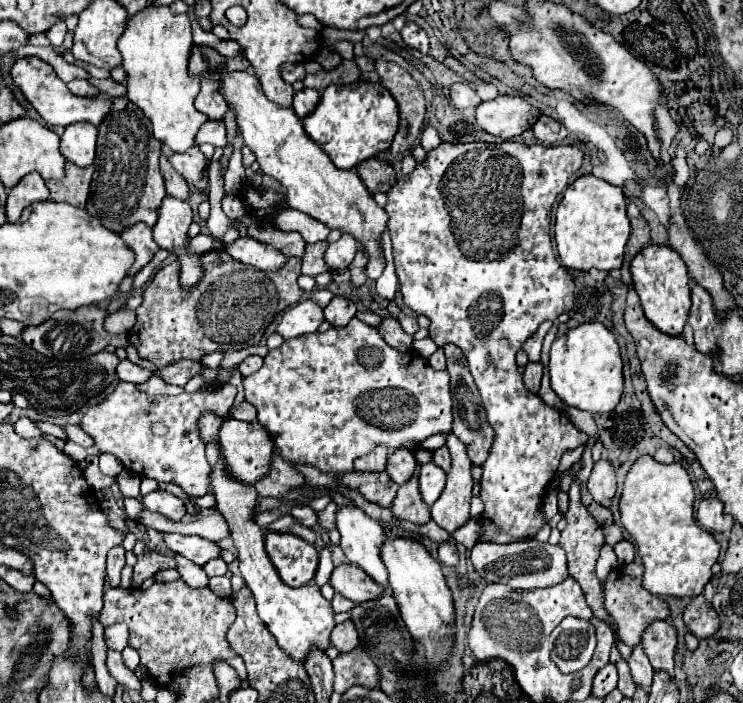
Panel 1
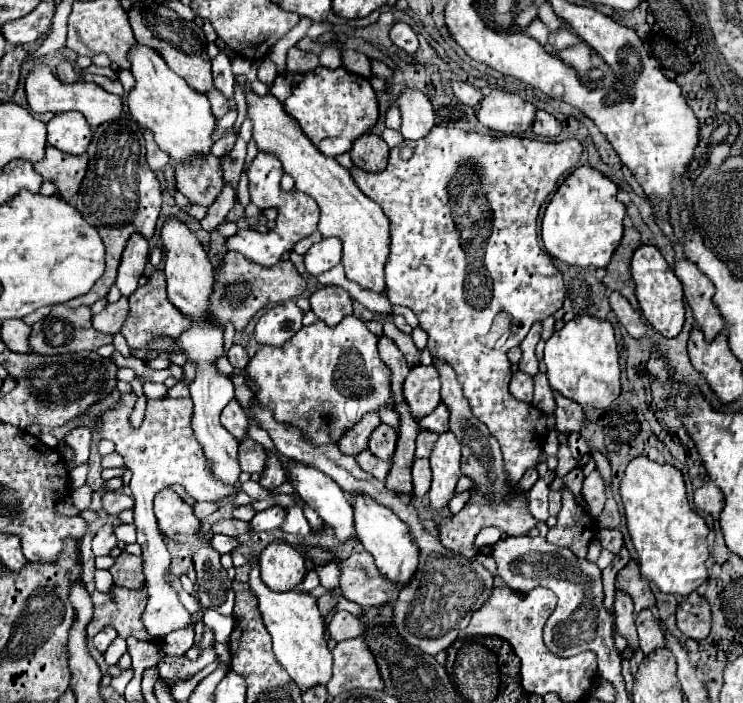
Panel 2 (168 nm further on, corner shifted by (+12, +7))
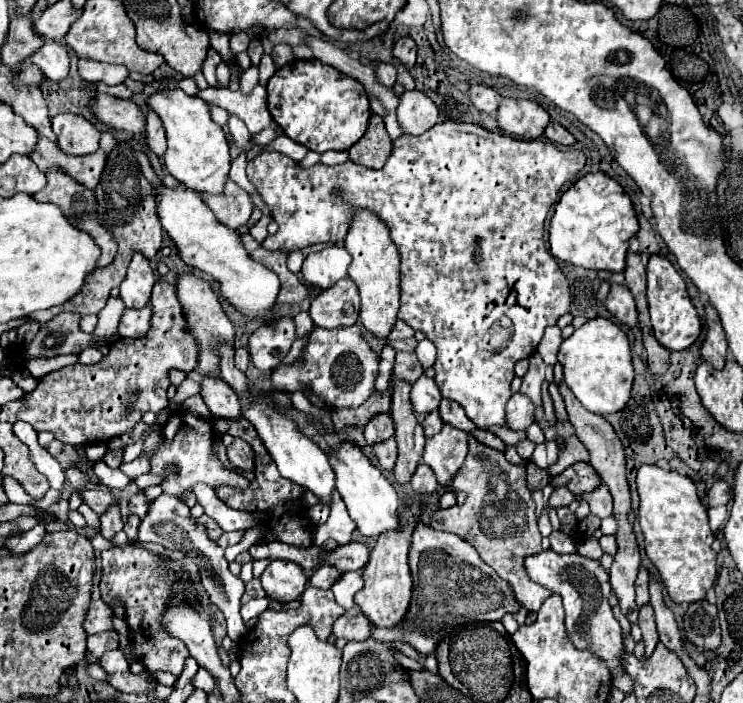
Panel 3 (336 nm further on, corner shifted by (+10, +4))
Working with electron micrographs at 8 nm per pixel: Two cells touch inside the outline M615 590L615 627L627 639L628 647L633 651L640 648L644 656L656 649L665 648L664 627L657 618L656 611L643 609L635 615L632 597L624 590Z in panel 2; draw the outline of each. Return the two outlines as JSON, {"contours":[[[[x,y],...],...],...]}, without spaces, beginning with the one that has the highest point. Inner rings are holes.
{"contours":[[[[615,589],[614,616],[615,627],[627,639],[628,647],[633,651],[639,648],[637,627],[635,624],[636,615],[634,613],[633,599],[624,590]]],[[[643,609],[636,614],[635,624],[639,639],[639,648],[644,656],[656,649],[665,648],[664,627],[656,616],[654,609]]]]}

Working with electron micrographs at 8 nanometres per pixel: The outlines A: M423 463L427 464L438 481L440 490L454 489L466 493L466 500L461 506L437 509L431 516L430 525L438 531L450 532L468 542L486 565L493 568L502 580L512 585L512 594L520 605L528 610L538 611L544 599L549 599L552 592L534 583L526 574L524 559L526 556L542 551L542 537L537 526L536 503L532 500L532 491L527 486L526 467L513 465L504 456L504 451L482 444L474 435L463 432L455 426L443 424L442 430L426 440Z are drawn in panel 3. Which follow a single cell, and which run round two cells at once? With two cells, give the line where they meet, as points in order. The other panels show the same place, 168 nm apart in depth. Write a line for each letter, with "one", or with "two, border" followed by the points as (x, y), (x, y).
A: two, border (469, 434), (467, 436), (467, 452), (463, 462), (450, 481), (450, 487)

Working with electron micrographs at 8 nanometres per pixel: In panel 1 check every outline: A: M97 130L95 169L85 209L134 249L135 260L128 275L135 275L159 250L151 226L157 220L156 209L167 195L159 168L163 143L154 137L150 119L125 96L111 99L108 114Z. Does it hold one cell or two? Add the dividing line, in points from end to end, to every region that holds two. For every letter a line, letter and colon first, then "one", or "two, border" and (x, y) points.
A: two, border (150, 226), (143, 222), (127, 224), (120, 231), (119, 235)

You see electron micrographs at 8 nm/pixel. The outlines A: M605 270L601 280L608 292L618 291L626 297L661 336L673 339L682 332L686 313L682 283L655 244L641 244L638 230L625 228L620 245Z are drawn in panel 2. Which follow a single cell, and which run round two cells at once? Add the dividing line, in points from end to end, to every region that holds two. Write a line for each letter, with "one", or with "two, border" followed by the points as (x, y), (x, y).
A: two, border (641, 244), (633, 252), (630, 260), (634, 294), (641, 311)

